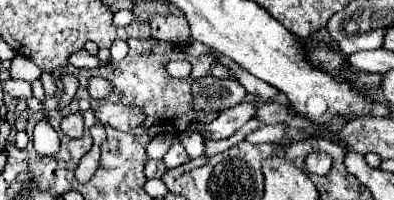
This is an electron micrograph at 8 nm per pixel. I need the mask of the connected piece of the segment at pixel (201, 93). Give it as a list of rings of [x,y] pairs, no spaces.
[[[203,77],[193,81],[193,97],[195,107],[203,111],[223,111],[227,107],[237,105],[243,101],[247,91],[235,79],[217,79],[217,77]]]

